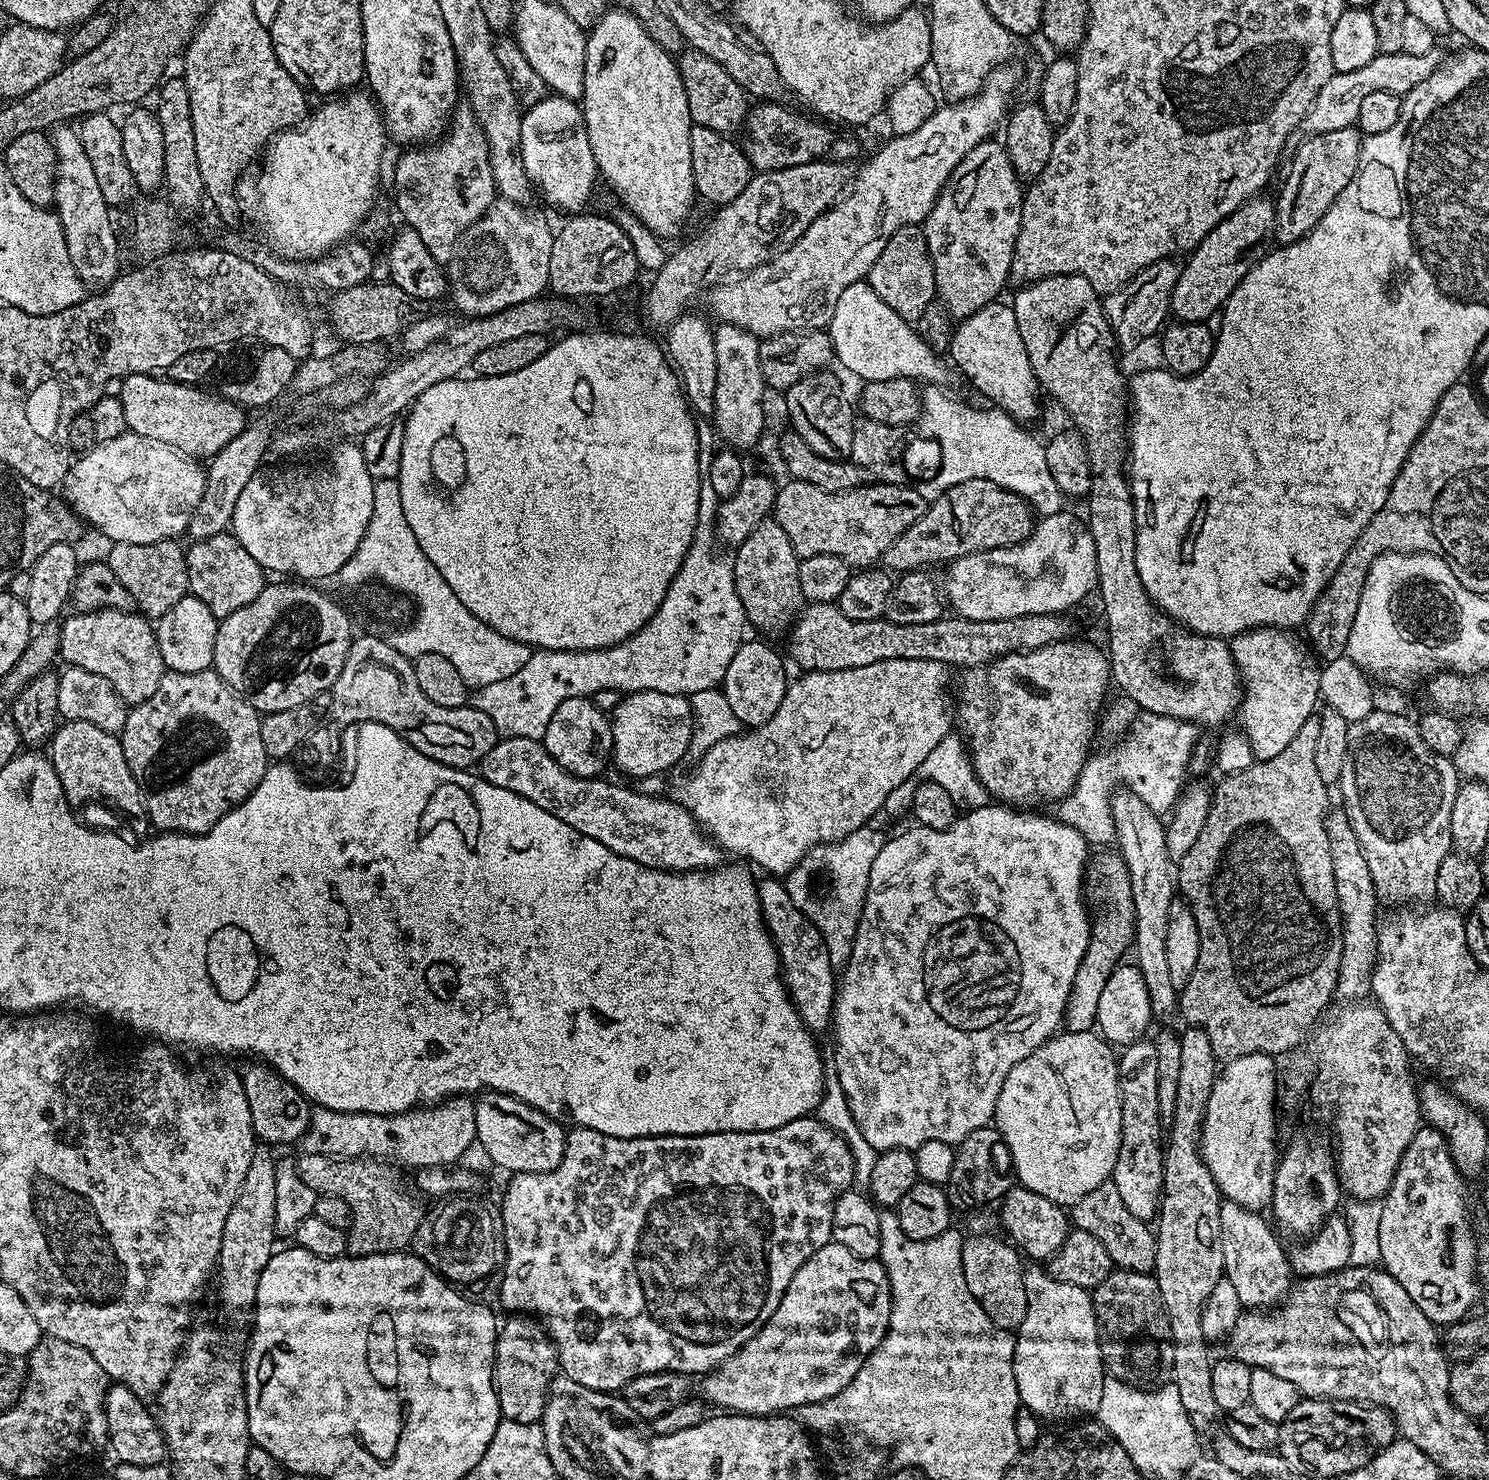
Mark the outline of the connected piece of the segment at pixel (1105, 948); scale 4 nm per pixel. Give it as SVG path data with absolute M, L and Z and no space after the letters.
M1100 850L1091 857L1086 869L1086 896L1094 911L1091 913L1092 937L1086 946L1086 954L1074 976L1074 986L1064 1011L1063 1027L1070 1032L1090 1032L1096 1028L1098 998L1106 987L1106 978L1121 963L1124 951L1133 947L1136 939L1136 915L1130 890L1130 874L1124 860L1116 850Z

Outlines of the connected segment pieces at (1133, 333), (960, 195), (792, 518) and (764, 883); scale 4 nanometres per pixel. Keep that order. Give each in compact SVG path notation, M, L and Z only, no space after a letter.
M1175 259L1159 260L1146 266L1130 282L1122 285L1117 292L1103 297L1104 313L1112 327L1112 338L1124 348L1136 348L1143 340L1157 335L1165 327L1172 307L1172 291L1180 277L1181 265Z
M996 138L983 140L962 158L962 162L958 162L958 166L954 166L954 174L950 174L950 178L944 183L930 214L924 219L922 227L934 266L936 295L953 321L965 320L967 316L974 314L974 310L993 303L999 297L996 295L1010 284L1014 246L1018 242L1025 194L1021 180L1003 143Z
M789 479L787 483L781 483L776 493L774 519L786 530L797 556L834 554L856 570L875 565L872 563L877 563L886 549L922 518L926 507L919 487L908 484L872 482L846 492L827 492L810 486L810 482Z
M764 878L759 881L760 889L760 912L764 916L764 925L768 927L768 933L772 936L772 941L776 947L776 953L780 955L780 967L782 969L782 979L785 988L788 989L792 1003L796 1005L800 1011L800 1019L804 1025L813 1033L820 1034L825 1027L829 1027L832 1018L832 1007L836 1004L837 985L834 983L834 969L832 966L830 954L826 950L826 942L823 941L823 935L813 924L808 921L802 914L802 910L798 910L798 906L794 906L794 902L790 899L790 894L785 890L783 883L776 878Z

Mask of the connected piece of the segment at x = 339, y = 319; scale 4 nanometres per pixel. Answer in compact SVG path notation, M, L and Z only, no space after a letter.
M367 282L350 289L342 289L335 293L336 305L332 308L332 328L341 336L344 344L374 344L385 342L391 336L399 337L405 328L422 315L421 301L410 298L406 290L398 290L398 286L391 282Z

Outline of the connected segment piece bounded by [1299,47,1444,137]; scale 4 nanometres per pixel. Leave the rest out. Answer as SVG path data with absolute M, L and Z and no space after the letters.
M1435 47L1424 55L1406 54L1405 52L1384 54L1380 52L1359 70L1333 72L1330 82L1326 82L1326 86L1322 86L1322 90L1318 90L1318 98L1314 98L1310 110L1304 115L1304 121L1300 123L1299 131L1304 132L1305 137L1310 137L1326 134L1330 130L1353 127L1358 118L1358 110L1362 107L1362 101L1367 95L1381 90L1399 96L1408 93L1414 86L1418 86L1419 82L1424 82L1434 70L1443 64L1444 54L1441 54L1440 51L1441 49Z

